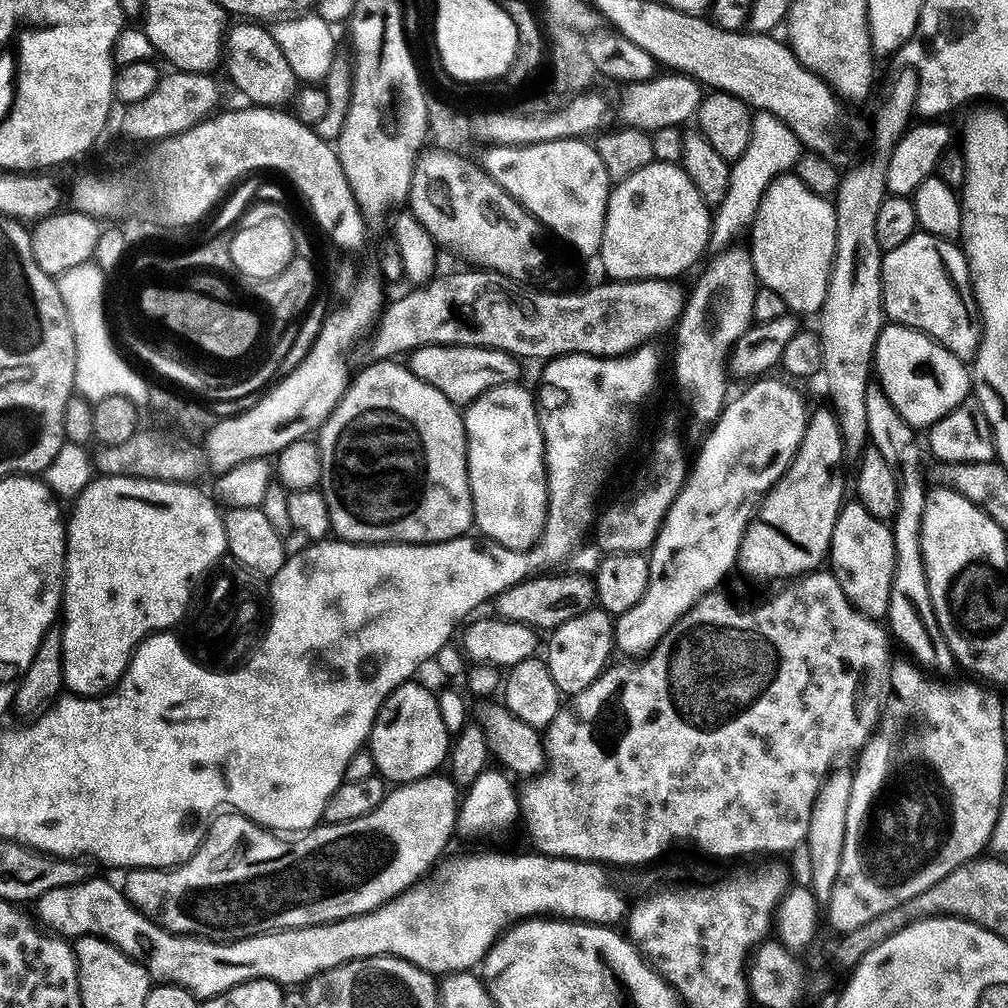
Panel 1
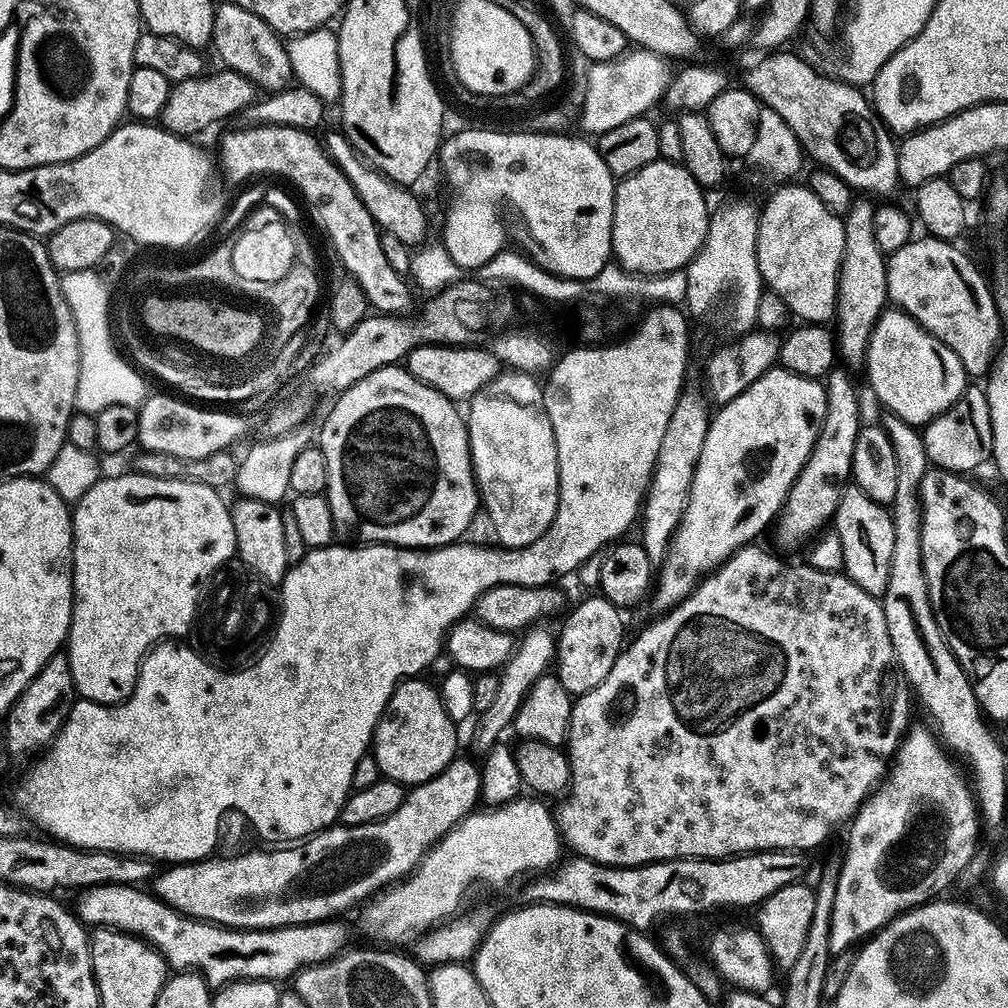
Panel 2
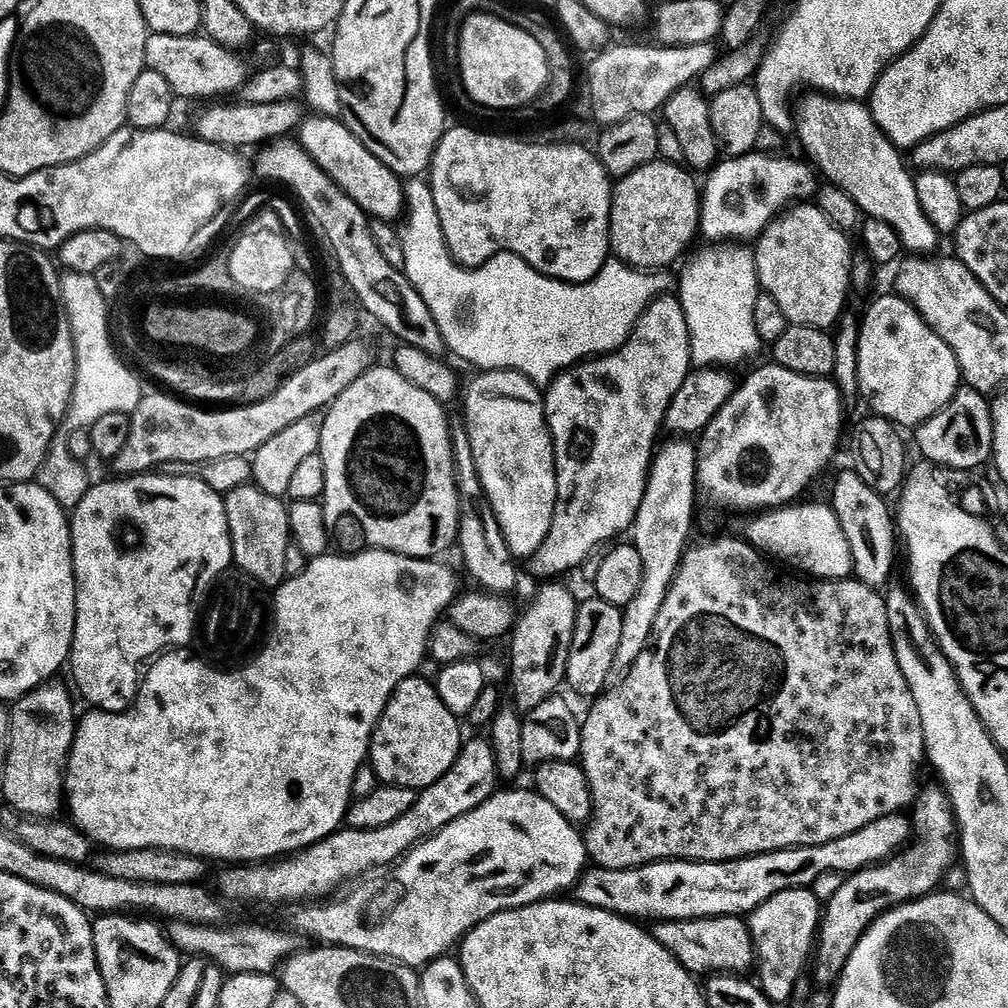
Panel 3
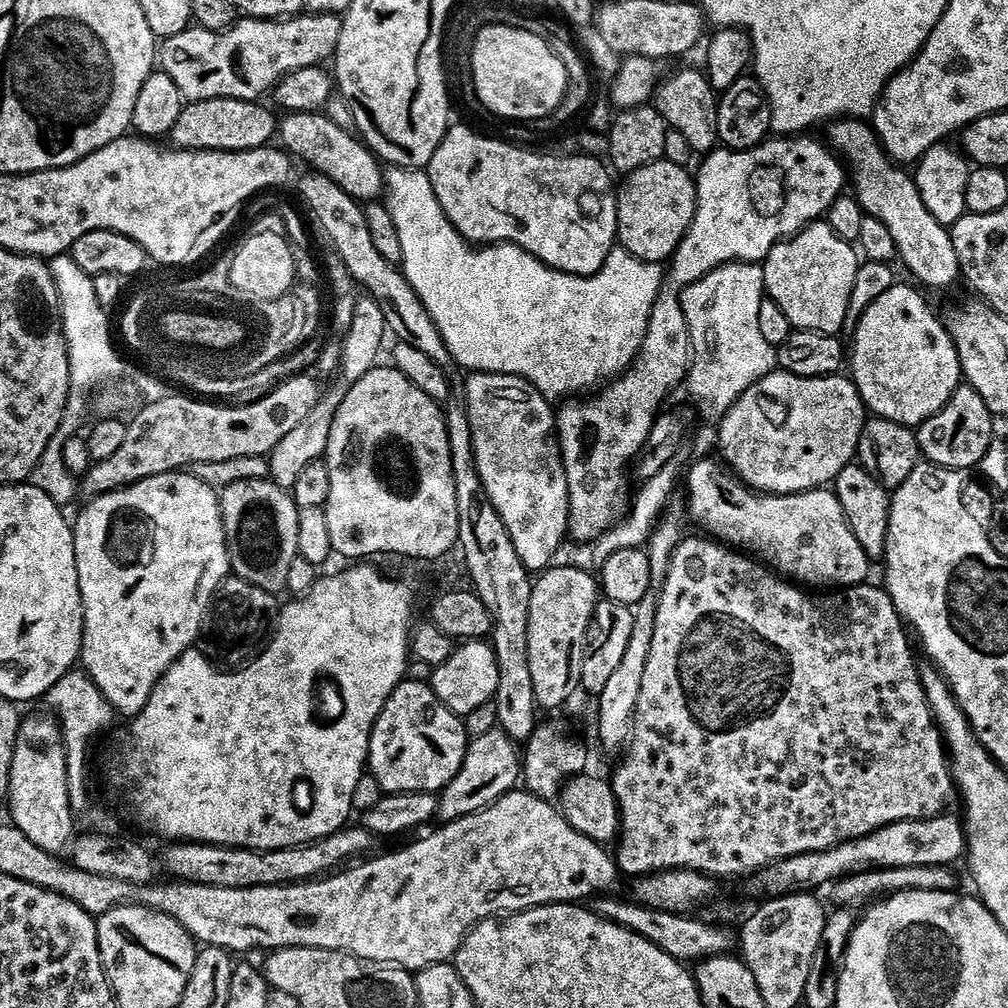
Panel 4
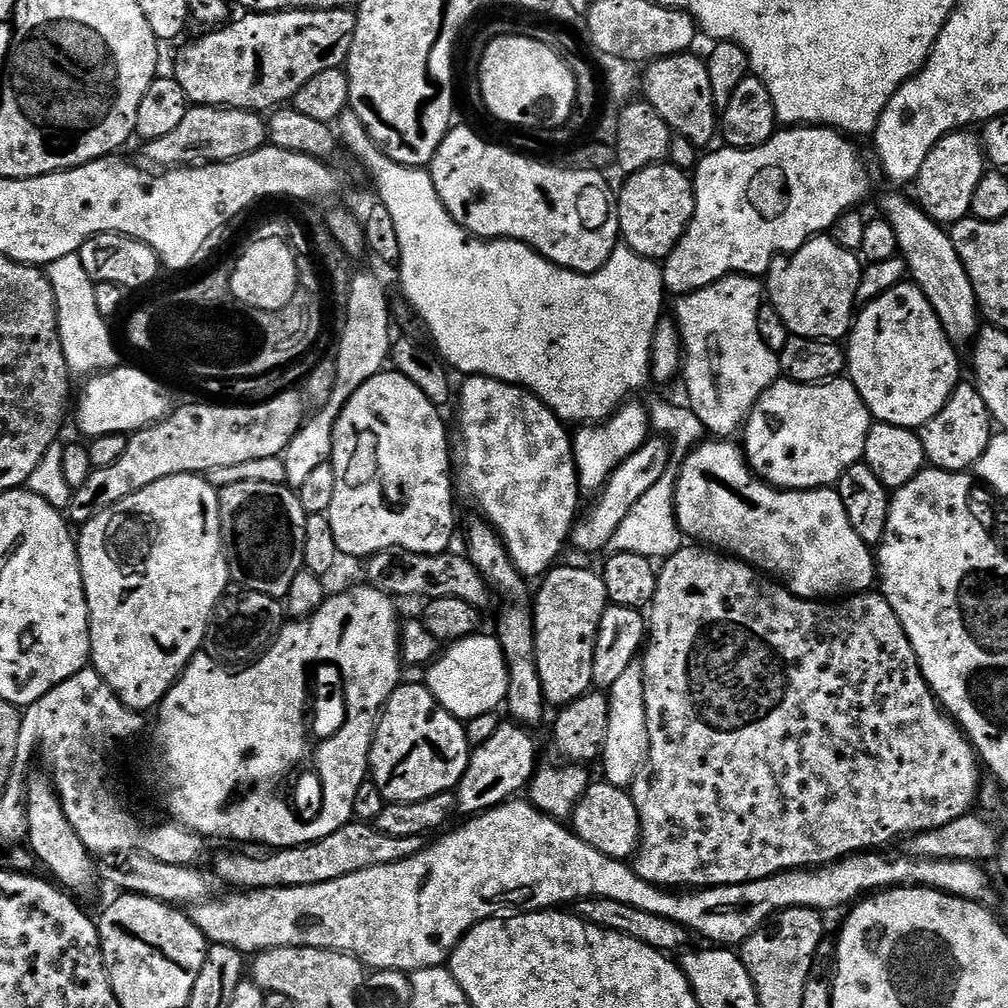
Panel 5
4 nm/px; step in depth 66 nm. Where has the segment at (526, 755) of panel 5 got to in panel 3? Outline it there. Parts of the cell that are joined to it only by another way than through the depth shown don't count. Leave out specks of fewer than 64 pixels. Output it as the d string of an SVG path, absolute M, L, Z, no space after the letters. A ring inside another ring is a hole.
M487 739L472 740L469 744L467 741L461 747L460 757L454 766L450 766L450 770L446 770L438 782L423 789L417 795L414 806L410 806L410 810L398 818L398 822L390 822L390 826L382 826L379 830L345 827L333 836L327 836L287 858L253 866L229 867L220 876L219 895L225 901L233 900L236 904L299 906L305 902L327 901L341 891L339 888L343 884L351 885L377 870L387 869L403 860L404 855L412 851L420 841L440 832L450 822L462 818L462 814L470 814L470 810L482 806L482 802L496 795L497 791L496 755L491 743Z

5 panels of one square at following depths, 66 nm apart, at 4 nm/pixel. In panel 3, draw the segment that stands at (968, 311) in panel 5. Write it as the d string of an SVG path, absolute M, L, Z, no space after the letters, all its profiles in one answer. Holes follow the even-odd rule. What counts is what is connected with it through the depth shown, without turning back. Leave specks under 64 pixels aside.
M807 93L804 101L799 101L794 112L794 136L800 140L801 146L810 156L809 161L817 168L827 183L846 191L854 199L863 215L878 219L892 226L897 232L903 249L914 256L930 256L942 240L940 233L925 216L918 199L915 177L911 169L901 158L901 151L894 147L885 132L873 118L871 109L861 101L842 100L823 93Z

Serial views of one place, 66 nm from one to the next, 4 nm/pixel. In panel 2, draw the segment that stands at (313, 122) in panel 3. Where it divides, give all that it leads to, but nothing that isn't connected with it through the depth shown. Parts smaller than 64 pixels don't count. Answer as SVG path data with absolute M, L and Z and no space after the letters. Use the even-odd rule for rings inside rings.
M342 132L330 135L324 140L324 147L330 159L352 183L358 198L362 198L366 210L370 210L381 233L388 235L389 232L398 243L405 244L406 247L412 248L411 250L419 249L429 239L428 218L424 214L424 204L412 193L415 191L409 190L405 185L395 184L393 180L376 171Z

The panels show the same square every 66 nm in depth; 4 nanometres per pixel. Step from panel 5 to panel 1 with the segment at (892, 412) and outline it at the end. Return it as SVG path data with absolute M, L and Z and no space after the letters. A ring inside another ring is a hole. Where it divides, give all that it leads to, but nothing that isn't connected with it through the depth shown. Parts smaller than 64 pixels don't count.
M889 323L877 340L874 376L894 410L917 430L931 430L946 414L969 399L974 380L965 361L926 334Z

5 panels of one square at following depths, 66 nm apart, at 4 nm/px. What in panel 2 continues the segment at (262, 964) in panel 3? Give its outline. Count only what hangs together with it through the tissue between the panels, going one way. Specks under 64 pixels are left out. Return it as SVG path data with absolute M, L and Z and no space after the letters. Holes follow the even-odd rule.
M98 886L79 893L80 901L74 904L74 911L81 924L92 930L113 928L115 932L125 932L144 940L168 964L173 973L199 972L208 980L213 989L227 988L238 980L280 980L291 981L306 968L335 960L349 947L348 932L340 922L322 924L301 924L298 928L270 928L266 932L238 932L235 928L220 928L217 924L207 924L176 912L164 904L151 891L140 886Z

